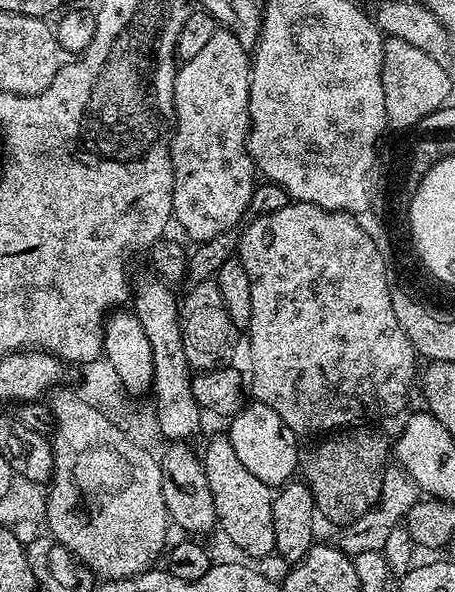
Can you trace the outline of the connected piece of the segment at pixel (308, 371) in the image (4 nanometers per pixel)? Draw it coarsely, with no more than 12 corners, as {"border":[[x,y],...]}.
{"border":[[348,218],[251,219],[255,401],[392,418],[418,355]]}

